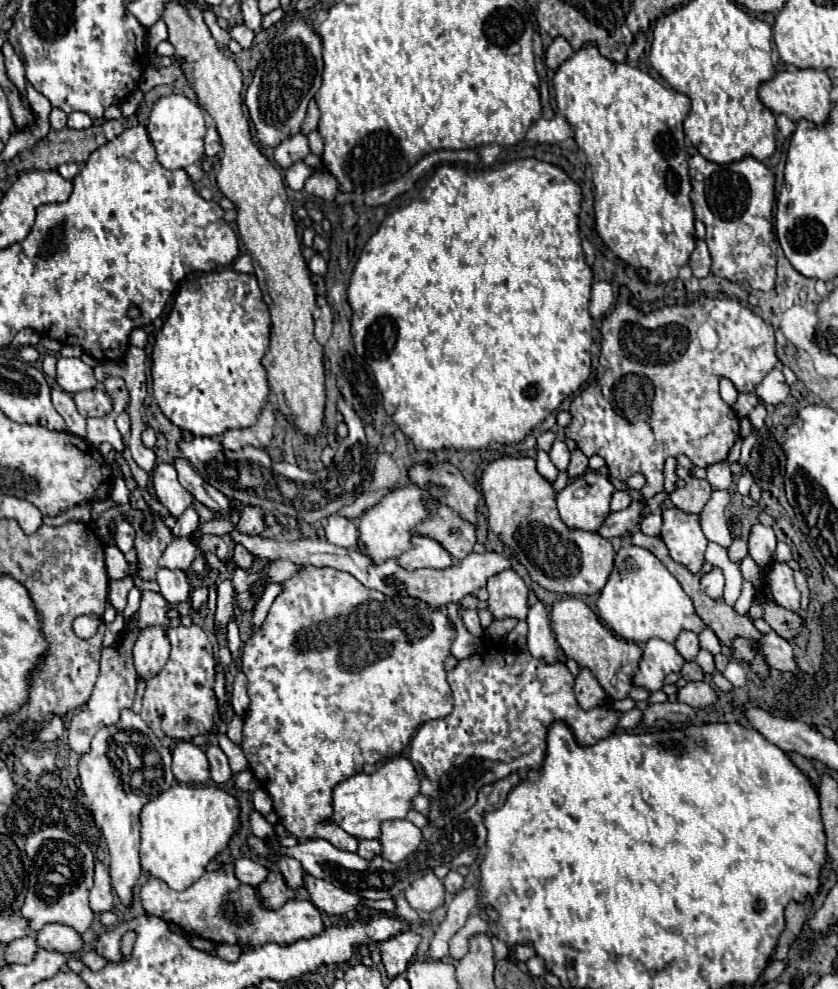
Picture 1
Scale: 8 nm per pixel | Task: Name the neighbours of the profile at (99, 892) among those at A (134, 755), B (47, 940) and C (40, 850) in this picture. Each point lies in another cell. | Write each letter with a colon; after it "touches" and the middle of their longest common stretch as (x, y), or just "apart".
A: touches (110, 879)
B: apart
C: touches (90, 889)

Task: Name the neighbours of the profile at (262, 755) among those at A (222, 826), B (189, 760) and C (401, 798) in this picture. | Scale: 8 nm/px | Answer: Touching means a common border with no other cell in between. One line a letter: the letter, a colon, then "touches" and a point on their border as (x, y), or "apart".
A: apart
B: apart
C: touches (331, 807)

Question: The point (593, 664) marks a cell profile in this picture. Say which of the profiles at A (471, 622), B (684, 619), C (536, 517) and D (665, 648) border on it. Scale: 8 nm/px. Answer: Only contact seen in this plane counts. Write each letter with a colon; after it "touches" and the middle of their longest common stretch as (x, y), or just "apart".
A: apart
B: touches (622, 637)
C: touches (571, 595)
D: touches (637, 665)

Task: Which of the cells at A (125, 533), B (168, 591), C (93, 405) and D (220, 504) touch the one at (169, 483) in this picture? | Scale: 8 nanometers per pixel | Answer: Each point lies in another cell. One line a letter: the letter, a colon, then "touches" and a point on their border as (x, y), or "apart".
A: apart
B: apart
C: apart
D: touches (180, 482)

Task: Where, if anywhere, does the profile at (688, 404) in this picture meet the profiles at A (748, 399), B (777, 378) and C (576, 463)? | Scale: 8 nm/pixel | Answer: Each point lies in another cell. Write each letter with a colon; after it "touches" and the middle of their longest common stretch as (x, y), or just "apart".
A: touches (735, 412)
B: touches (763, 378)
C: touches (582, 452)

